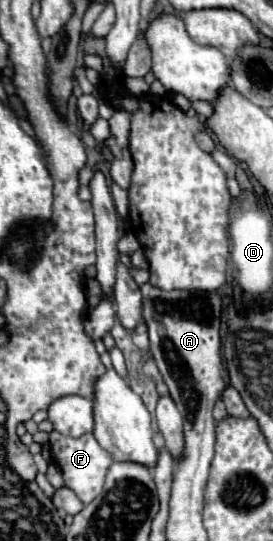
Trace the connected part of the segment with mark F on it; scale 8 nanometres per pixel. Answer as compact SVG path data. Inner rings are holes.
M50 431L48 443L52 447L52 459L56 461L56 465L64 475L64 485L70 487L84 505L94 501L102 491L104 475L112 463L112 455L94 439L92 433L84 433L82 437L66 437L60 435L58 431Z

